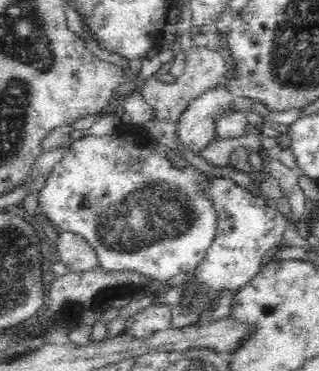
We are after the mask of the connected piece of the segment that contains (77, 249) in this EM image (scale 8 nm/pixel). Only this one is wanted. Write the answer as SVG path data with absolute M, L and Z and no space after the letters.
M59 231L59 261L69 267L69 271L87 271L99 265L99 254L85 238L73 232Z

